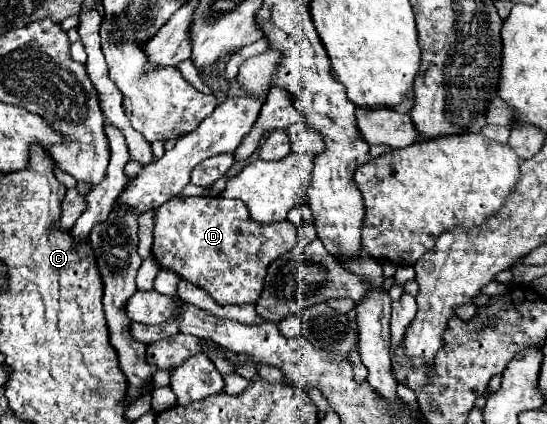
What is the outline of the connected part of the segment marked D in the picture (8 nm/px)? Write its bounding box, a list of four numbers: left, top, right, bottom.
[153,197,297,305]

